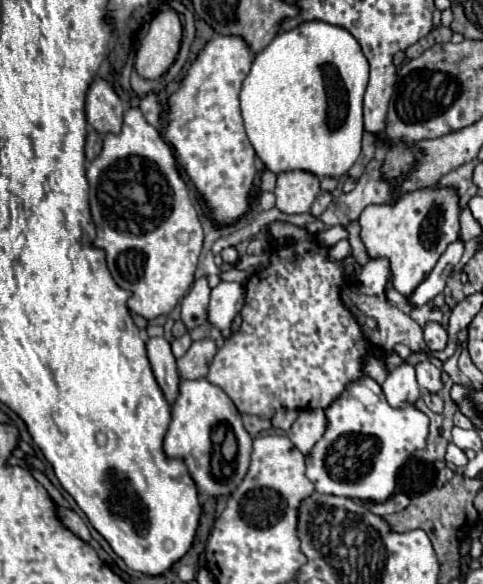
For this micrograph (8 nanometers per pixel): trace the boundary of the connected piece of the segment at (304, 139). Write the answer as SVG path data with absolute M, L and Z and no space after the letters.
M302 22L300 26L296 26L294 30L288 32L280 32L256 58L254 64L250 68L250 74L246 76L244 84L242 84L242 92L240 92L240 108L242 108L242 118L244 118L244 126L246 126L246 134L250 144L254 146L258 158L264 162L264 166L274 172L274 174L282 174L282 172L292 172L292 170L304 170L310 172L314 176L344 176L352 164L358 160L360 156L360 142L362 142L362 134L364 134L364 124L362 124L362 96L366 92L368 86L368 60L362 54L362 48L358 44L358 40L344 28L340 26L332 26L326 22Z

